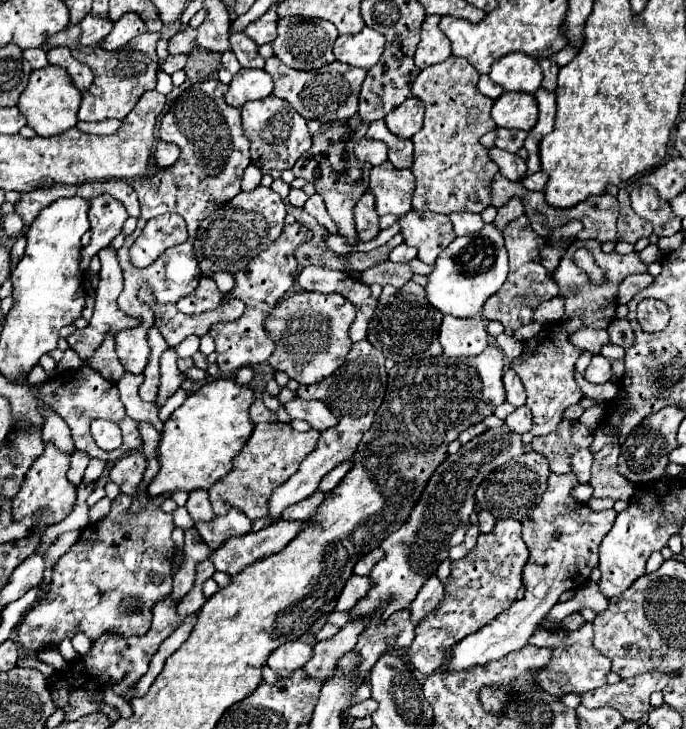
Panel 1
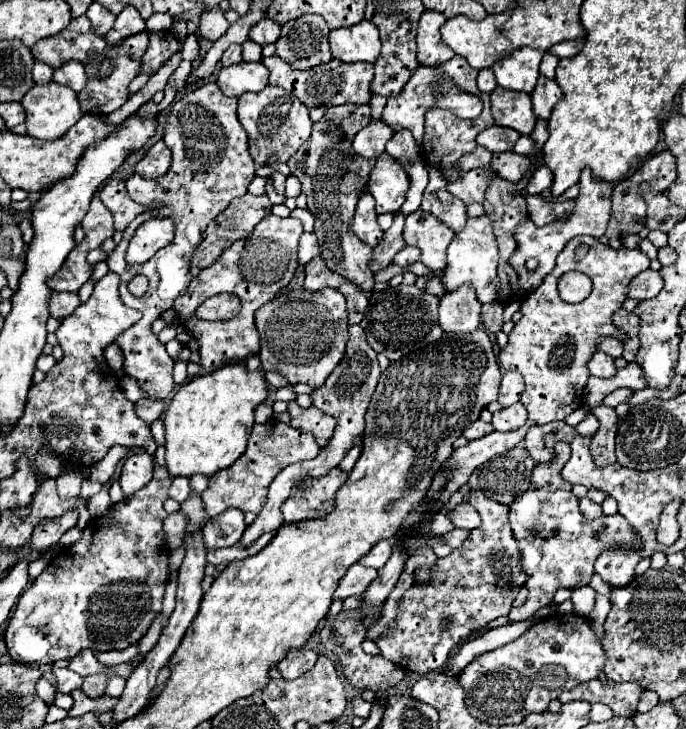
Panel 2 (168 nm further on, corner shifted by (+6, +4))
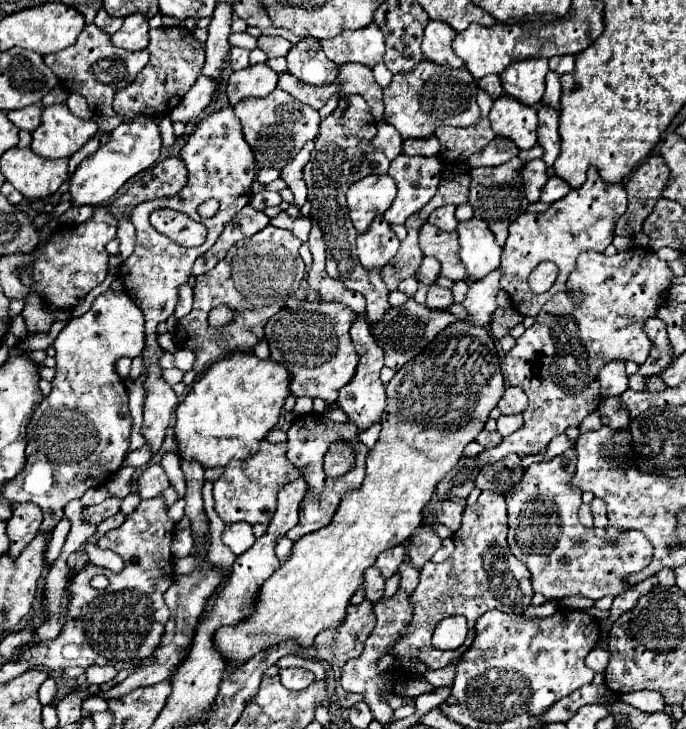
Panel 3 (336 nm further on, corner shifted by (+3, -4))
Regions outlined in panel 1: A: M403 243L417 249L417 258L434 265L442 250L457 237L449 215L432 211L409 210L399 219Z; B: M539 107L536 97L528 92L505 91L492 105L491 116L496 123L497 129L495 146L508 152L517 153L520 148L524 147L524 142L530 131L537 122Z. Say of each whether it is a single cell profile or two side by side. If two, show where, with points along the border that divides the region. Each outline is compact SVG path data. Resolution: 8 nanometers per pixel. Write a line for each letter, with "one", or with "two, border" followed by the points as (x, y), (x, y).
A: one
B: two, border (497, 127), (520, 128), (526, 131)

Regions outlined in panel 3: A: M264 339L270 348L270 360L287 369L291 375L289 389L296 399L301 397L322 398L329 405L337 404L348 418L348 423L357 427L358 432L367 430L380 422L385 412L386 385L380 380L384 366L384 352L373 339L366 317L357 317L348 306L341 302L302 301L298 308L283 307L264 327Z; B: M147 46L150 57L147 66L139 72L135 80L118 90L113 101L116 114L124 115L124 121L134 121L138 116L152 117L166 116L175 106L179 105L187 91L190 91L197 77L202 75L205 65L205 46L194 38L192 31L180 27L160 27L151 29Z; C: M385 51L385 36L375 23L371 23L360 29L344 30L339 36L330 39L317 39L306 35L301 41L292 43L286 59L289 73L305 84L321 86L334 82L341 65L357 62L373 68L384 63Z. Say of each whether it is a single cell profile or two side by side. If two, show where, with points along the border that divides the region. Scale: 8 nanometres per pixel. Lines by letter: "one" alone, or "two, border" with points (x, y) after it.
A: two, border (357, 317), (349, 328), (357, 362), (348, 382), (337, 391), (335, 401)
B: one
C: two, border (320, 39), (319, 43), (322, 51), (337, 67)

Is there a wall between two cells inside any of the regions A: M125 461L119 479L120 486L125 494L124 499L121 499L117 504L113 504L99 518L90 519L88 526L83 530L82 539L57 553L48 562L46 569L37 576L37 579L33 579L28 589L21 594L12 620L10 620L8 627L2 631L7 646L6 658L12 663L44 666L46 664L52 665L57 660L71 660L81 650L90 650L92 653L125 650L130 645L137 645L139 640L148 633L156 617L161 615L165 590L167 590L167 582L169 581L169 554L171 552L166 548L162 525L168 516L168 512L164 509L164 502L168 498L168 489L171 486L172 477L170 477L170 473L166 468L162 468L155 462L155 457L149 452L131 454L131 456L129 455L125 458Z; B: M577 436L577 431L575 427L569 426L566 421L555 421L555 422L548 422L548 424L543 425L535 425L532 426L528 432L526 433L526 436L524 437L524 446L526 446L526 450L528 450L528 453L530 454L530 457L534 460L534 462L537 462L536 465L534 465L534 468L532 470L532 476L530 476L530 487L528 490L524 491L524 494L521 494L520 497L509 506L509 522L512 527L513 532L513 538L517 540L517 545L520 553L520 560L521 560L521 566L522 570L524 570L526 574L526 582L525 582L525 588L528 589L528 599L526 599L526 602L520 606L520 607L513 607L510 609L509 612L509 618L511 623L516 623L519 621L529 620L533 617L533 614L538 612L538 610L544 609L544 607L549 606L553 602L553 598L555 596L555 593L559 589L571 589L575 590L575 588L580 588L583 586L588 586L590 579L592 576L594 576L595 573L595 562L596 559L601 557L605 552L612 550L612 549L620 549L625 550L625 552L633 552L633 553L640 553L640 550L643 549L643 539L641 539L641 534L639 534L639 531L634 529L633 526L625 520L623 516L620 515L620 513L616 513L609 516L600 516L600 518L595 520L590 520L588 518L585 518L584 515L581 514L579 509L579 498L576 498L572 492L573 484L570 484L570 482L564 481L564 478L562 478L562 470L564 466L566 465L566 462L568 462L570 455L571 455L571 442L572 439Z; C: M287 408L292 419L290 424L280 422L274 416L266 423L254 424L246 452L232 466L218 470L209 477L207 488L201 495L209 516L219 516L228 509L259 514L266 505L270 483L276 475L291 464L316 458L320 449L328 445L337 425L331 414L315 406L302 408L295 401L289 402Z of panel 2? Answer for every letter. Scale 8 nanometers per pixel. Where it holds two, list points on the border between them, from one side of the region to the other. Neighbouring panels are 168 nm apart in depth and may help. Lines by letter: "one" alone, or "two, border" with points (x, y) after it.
A: two, border (155, 462), (152, 476), (147, 483), (125, 497)
B: two, border (570, 443), (568, 441), (558, 441), (553, 446), (552, 457), (548, 461), (537, 463)
C: two, border (289, 424), (296, 429), (308, 432), (320, 448)

